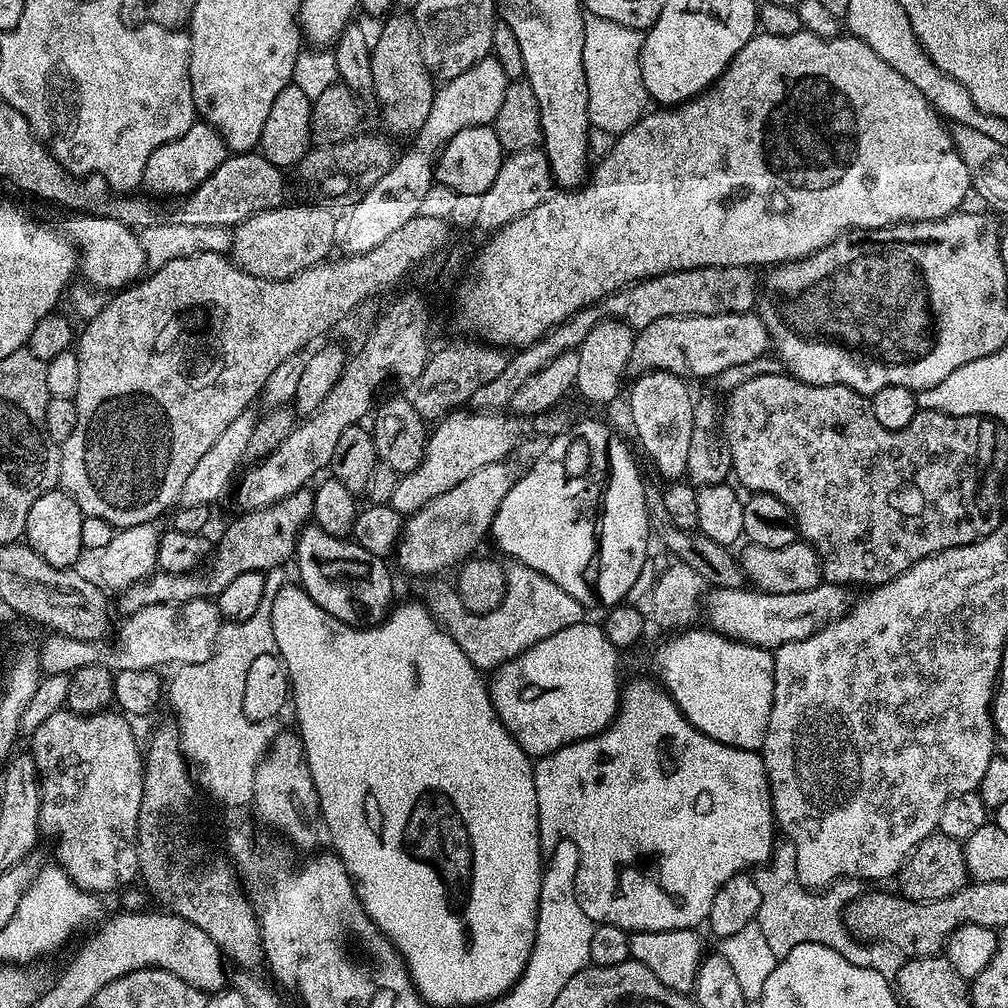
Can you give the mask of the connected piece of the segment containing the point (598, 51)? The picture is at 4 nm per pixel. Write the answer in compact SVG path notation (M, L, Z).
M591 14L585 15L583 32L583 72L588 84L589 125L620 135L639 123L645 115L649 96L641 74L640 54L645 33Z

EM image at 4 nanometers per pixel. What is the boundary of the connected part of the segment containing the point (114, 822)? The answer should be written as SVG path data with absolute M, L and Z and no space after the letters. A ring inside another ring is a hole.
M61 710L51 714L36 732L30 736L32 747L30 753L35 764L35 771L38 773L40 801L39 831L46 837L53 836L56 839L56 856L59 867L67 872L68 877L82 890L105 894L104 892L116 892L127 889L128 884L134 881L140 874L140 846L138 843L138 833L140 830L140 807L142 806L142 790L144 789L144 769L146 767L145 757L140 757L140 748L136 745L136 732L132 729L133 721L120 710L105 710L103 712L90 712L81 714L71 710Z

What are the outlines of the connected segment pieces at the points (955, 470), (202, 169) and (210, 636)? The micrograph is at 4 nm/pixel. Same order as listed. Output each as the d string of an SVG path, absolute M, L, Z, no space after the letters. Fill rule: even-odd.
M762 374L761 377L750 379L750 381L742 382L741 385L736 386L727 393L728 404L723 405L722 408L722 427L728 442L728 449L730 450L730 458L732 459L731 475L736 476L735 483L741 489L748 488L749 493L765 492L774 498L778 498L782 503L792 511L792 517L796 519L796 527L799 535L803 537L808 544L811 545L813 551L816 552L817 558L820 562L821 577L827 583L838 584L841 586L853 586L852 584L864 584L863 586L875 586L877 584L885 584L894 578L898 578L898 574L902 574L906 570L910 570L910 566L914 566L918 562L922 562L922 558L930 558L934 554L938 554L942 550L950 550L958 546L966 546L970 542L978 542L984 539L986 534L990 534L1000 525L1002 513L996 503L1000 500L1000 472L996 469L996 443L1000 440L1000 432L1002 432L1001 425L997 424L995 420L986 416L951 416L945 412L930 412L927 410L917 411L916 417L910 422L910 426L906 426L902 430L886 430L886 426L882 426L874 418L871 407L866 403L865 397L861 393L855 392L853 388L847 388L841 384L807 384L801 380L797 380L795 376L787 374Z
M194 123L190 126L190 130L186 130L186 134L158 146L158 150L154 150L154 154L150 154L150 162L146 162L144 171L143 187L149 188L147 191L153 197L177 196L177 198L183 198L194 191L199 184L206 182L206 178L210 178L212 171L229 154L224 140L209 124Z
M211 599L143 607L123 619L115 665L119 669L149 670L168 662L172 666L204 662L218 646L220 624L223 622L217 603Z

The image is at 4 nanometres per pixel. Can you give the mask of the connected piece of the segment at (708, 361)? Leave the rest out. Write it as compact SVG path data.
M755 311L731 312L721 316L671 316L658 318L658 322L650 322L650 326L641 328L635 333L630 368L636 374L654 371L669 372L671 376L681 378L689 378L688 376L715 378L728 367L734 367L739 363L750 363L763 357L769 348L768 328Z

